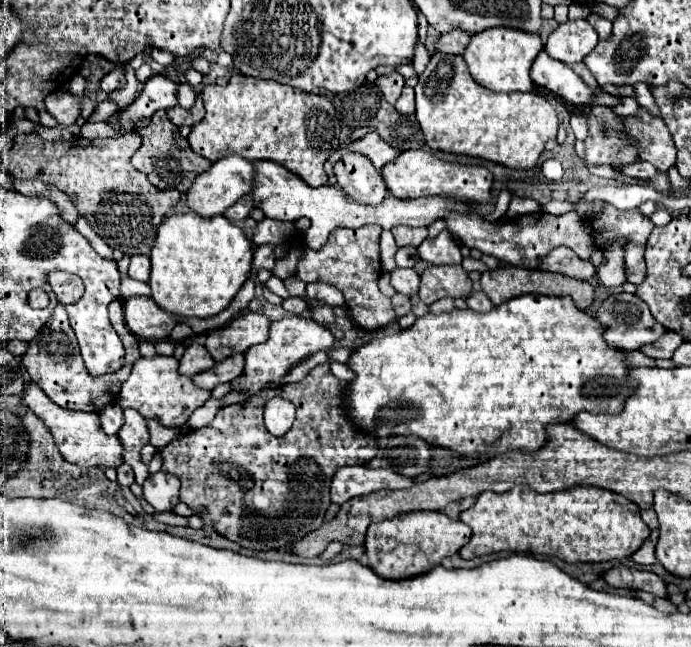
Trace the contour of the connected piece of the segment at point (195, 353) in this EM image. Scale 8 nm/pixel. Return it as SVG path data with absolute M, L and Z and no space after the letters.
M193 343L193 345L189 345L189 347L185 349L185 355L183 355L181 365L179 365L179 373L181 373L181 375L187 375L187 377L193 377L193 375L197 375L197 373L201 373L201 371L211 369L213 365L215 365L215 361L213 361L213 357L207 353L207 349L205 349L203 345Z

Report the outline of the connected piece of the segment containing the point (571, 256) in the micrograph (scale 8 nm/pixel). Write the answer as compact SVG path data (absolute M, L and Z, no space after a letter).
M555 247L543 261L541 261L541 271L553 271L561 273L573 279L587 279L587 269L585 261L575 255L569 247Z

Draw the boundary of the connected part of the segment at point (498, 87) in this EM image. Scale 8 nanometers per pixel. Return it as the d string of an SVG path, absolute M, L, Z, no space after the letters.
M493 27L487 29L483 33L475 33L471 35L469 45L465 47L463 59L469 67L471 77L491 89L491 91L535 91L535 85L529 77L529 69L533 65L535 55L539 53L539 49L543 47L541 37L539 35L531 35L525 31L515 31L515 29L507 29L507 27Z

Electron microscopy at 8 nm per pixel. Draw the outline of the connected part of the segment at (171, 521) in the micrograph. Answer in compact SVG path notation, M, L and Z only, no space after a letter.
M155 513L153 517L155 517L159 523L165 523L165 525L179 525L179 527L187 525L187 519L185 519L185 517L179 517L179 515L175 515L175 513Z

